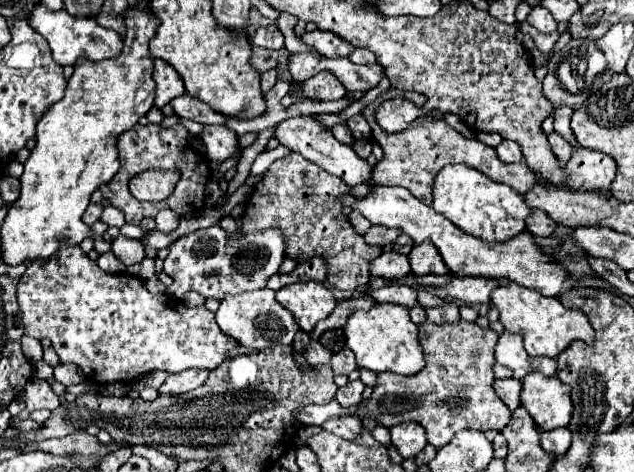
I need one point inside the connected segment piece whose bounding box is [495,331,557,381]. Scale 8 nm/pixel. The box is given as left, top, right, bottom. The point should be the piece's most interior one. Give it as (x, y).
(509, 351)

